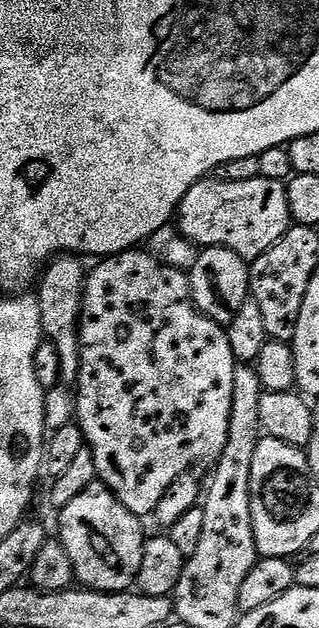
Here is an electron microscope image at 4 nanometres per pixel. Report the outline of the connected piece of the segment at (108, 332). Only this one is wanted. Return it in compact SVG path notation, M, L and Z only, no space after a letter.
M134 249L123 251L120 255L102 258L97 268L85 276L85 296L81 310L81 368L75 384L77 413L75 422L85 435L85 442L95 457L95 469L100 482L104 483L117 500L131 513L139 517L152 516L157 510L157 503L163 497L167 485L183 473L193 471L196 463L204 459L216 461L227 445L227 435L231 425L231 401L235 389L235 369L239 366L237 358L231 353L229 332L222 324L209 319L193 303L193 294L189 288L189 277L186 272L171 265L161 263L148 250Z

